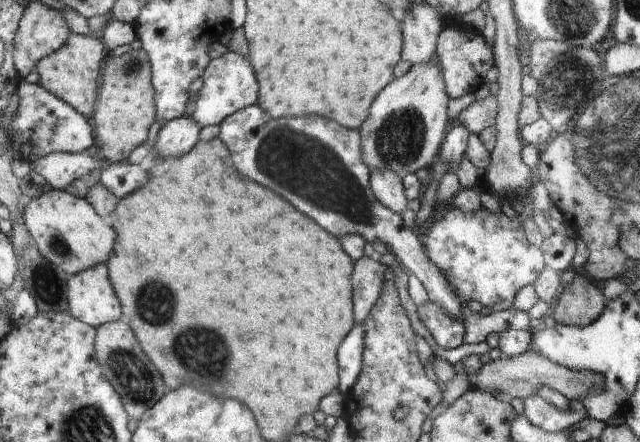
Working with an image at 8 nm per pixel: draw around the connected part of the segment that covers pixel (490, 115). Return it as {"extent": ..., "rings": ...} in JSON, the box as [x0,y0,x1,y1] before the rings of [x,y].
{"extent":[455,94,498,134],"rings":[[[490,94],[485,99],[475,100],[460,111],[455,124],[464,126],[470,134],[479,134],[483,129],[495,125],[498,108],[497,99]]]}

